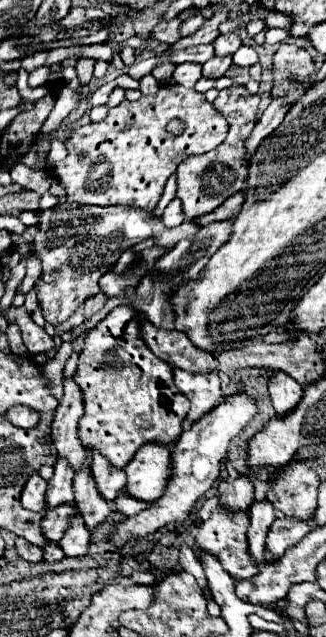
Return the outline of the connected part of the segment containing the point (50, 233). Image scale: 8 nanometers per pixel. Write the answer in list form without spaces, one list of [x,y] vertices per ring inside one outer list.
[[[58,204],[56,208],[50,208],[50,210],[38,210],[38,216],[40,216],[40,220],[36,224],[38,232],[36,232],[36,238],[32,240],[32,252],[42,262],[42,274],[36,282],[36,292],[38,292],[40,310],[46,318],[46,322],[50,322],[52,326],[66,322],[86,298],[96,296],[100,292],[100,288],[98,288],[100,276],[112,270],[112,266],[116,264],[116,260],[122,252],[134,248],[138,242],[142,242],[146,238],[152,238],[152,234],[156,238],[156,244],[160,244],[164,248],[172,248],[176,242],[180,242],[180,238],[192,236],[198,230],[198,226],[194,222],[184,222],[178,228],[166,228],[166,226],[160,228],[162,220],[156,220],[146,210],[128,208],[128,206],[80,206],[80,204],[72,204],[70,208],[66,208],[66,204]]]

